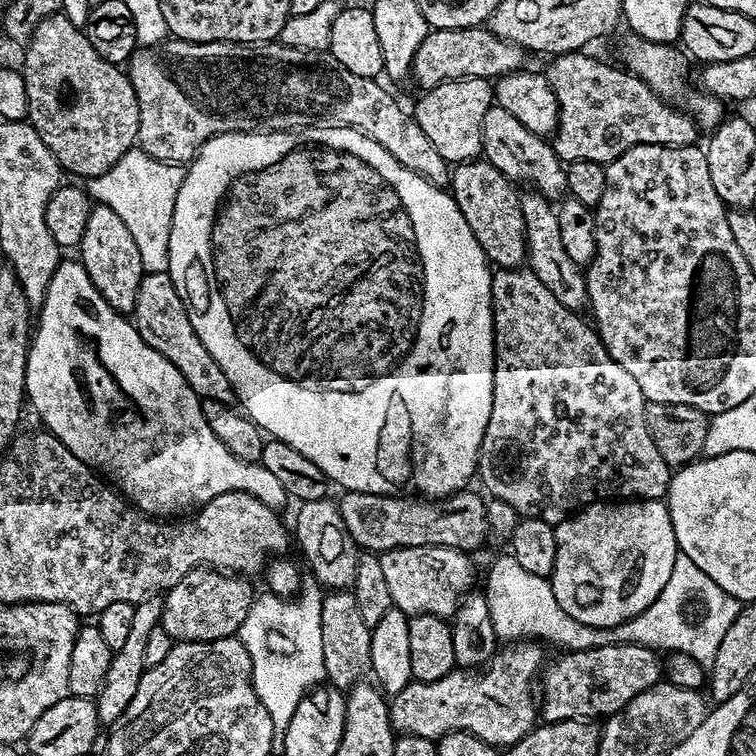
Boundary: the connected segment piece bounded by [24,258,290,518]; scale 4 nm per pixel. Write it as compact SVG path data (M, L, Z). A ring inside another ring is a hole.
M61 259L50 278L50 286L46 286L46 298L38 306L28 345L24 391L31 411L33 408L40 415L44 423L41 425L47 431L60 439L83 464L115 485L125 500L153 518L183 517L227 492L245 492L277 510L289 503L287 490L270 470L258 462L247 464L234 458L214 438L214 430L202 418L201 399L196 391L158 350L142 342L135 323L127 315L116 312L98 294L79 259Z

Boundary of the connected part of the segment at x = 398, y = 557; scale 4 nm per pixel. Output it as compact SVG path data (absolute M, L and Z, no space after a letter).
M414 546L395 548L379 553L386 586L398 611L411 618L424 612L431 616L451 618L456 615L456 606L473 591L472 564L469 553L442 546Z

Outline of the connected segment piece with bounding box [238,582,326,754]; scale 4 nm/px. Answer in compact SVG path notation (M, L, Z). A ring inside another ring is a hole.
M315 582L309 584L309 588L307 585L292 599L275 594L257 595L238 633L250 654L252 685L262 706L266 706L266 714L270 714L270 722L274 726L272 751L276 754L283 753L286 726L290 726L290 718L294 718L294 710L298 710L300 699L308 693L308 689L323 685L326 680L320 619L322 588Z

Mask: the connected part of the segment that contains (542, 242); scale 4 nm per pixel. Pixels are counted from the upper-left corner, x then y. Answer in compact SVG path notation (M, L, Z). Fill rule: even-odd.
M535 190L525 191L520 197L522 218L524 219L524 233L528 243L527 263L530 271L536 275L538 282L562 302L572 312L583 313L588 308L588 291L584 281L584 272L581 265L576 264L562 247L562 237L558 230L558 218L553 201L541 192ZM532 263L532 264L531 264Z

